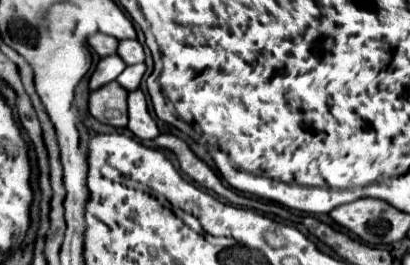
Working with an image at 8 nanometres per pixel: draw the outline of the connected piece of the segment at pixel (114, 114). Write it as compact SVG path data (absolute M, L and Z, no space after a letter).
M112 81L110 85L104 85L102 89L90 93L90 101L88 101L90 115L96 117L100 123L112 127L126 127L128 125L126 97L128 91L122 89L116 81Z

